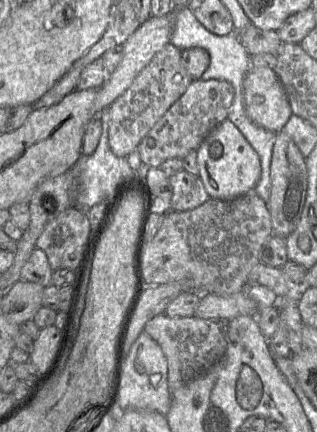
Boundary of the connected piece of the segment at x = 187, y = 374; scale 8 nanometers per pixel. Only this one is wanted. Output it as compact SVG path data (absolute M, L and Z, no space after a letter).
M159 314L146 323L144 331L159 344L167 359L171 396L173 391L219 363L227 349L227 321L223 319L172 318Z

